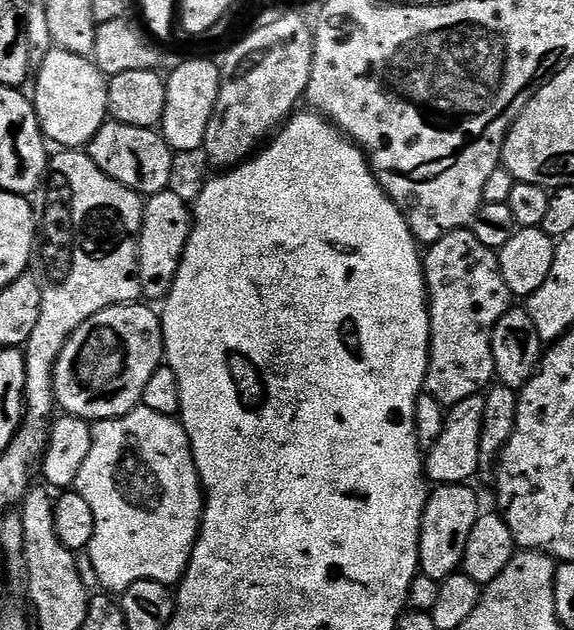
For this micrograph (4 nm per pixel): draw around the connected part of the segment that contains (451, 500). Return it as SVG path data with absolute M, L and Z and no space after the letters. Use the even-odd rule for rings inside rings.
M469 484L437 486L429 495L425 515L421 521L419 570L431 580L442 583L462 569L467 552L467 540L471 540L471 528L475 528L479 517L477 494L473 488Z

